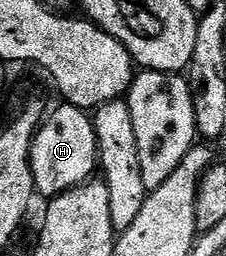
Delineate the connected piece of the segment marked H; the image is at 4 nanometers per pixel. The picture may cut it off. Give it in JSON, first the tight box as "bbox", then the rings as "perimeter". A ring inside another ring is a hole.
{"bbox":[30,104,99,199],"perimeter":[[[61,104],[43,117],[42,124],[34,134],[30,149],[30,167],[35,191],[43,199],[55,198],[91,181],[99,169],[98,141],[94,131],[94,119],[87,111],[69,104]]]}

